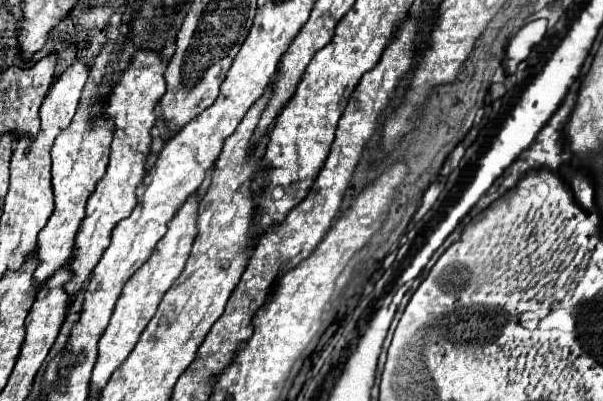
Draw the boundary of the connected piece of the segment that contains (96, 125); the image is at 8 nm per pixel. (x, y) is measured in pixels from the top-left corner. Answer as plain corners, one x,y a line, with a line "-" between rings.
80,103
70,127
56,137
56,143
52,147
52,189
56,209
48,225
38,235
38,267
34,271
34,281
38,289
70,261
74,251
74,237
84,219
86,201
92,195
96,183
106,173
112,141
112,121
102,113
92,119
90,111
92,105

